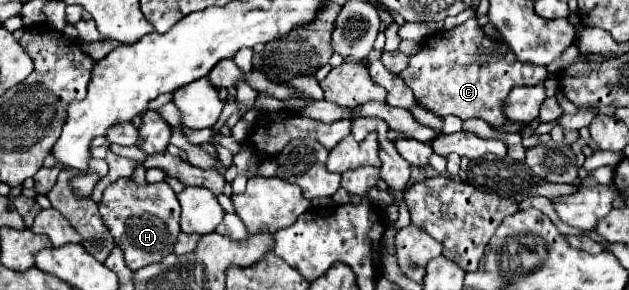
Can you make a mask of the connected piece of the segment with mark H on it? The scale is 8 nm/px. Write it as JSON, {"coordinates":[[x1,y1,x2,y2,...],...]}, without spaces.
{"coordinates":[[122,177,104,191,98,209,114,243,124,251,126,263,132,271,172,253,176,237,180,235,180,203,168,183,148,183,140,187,132,177]]}

